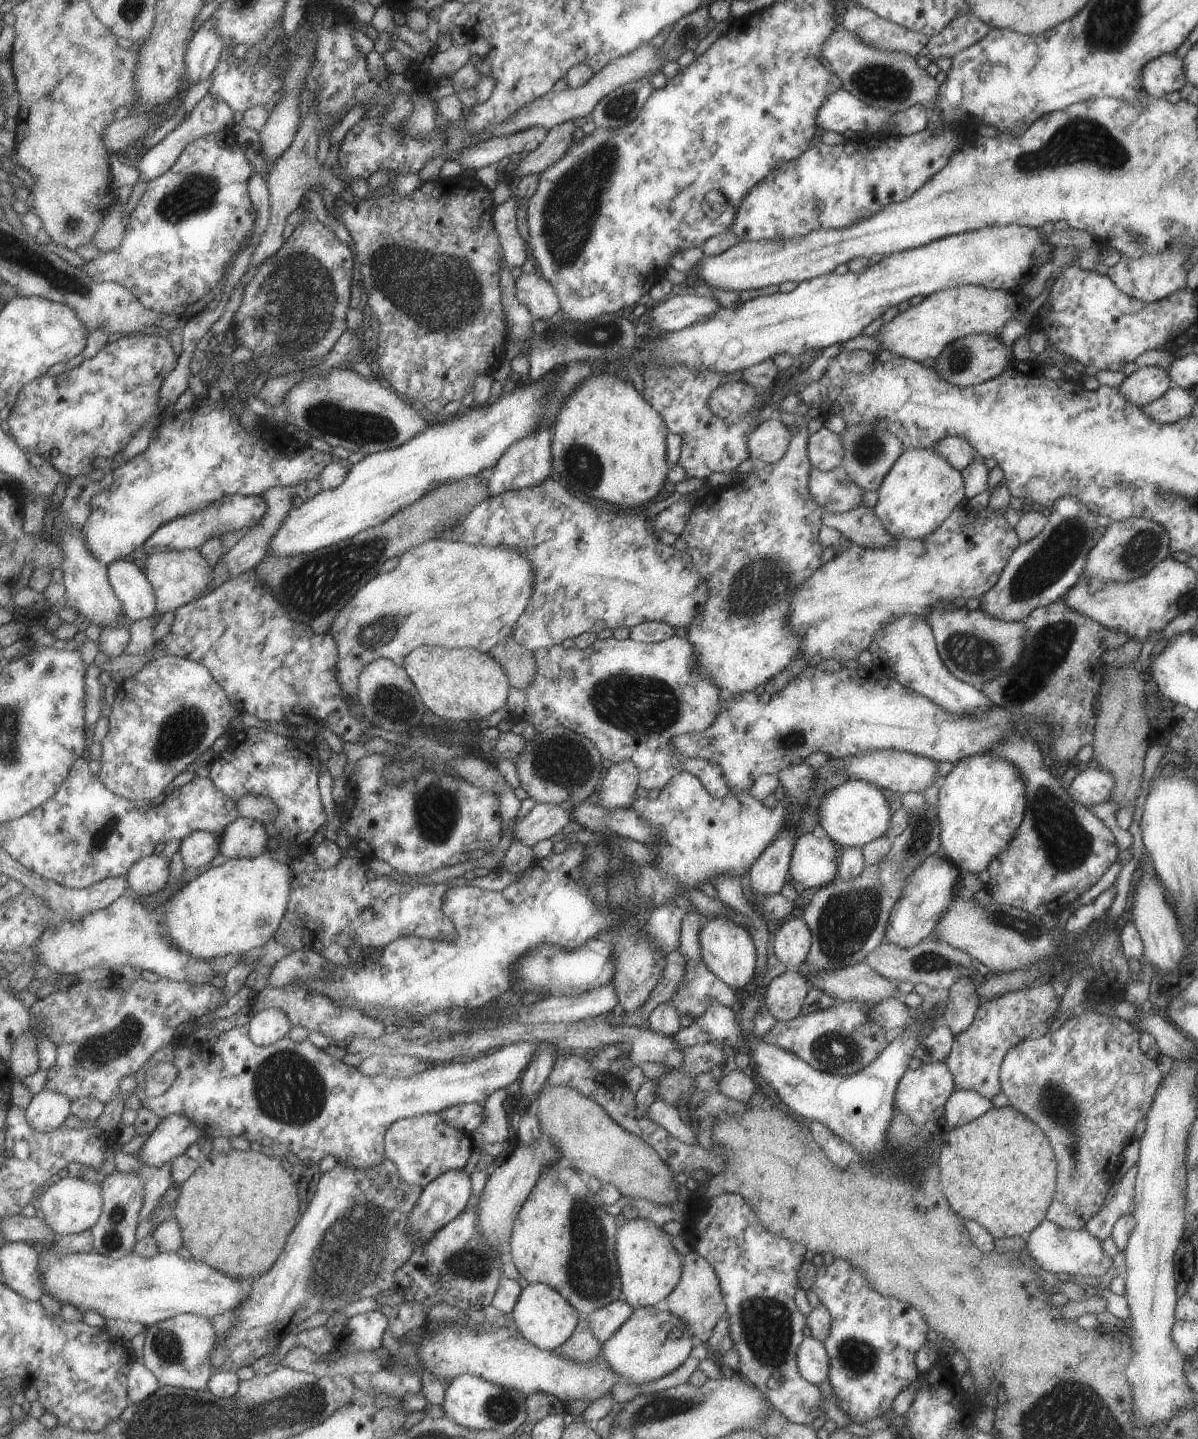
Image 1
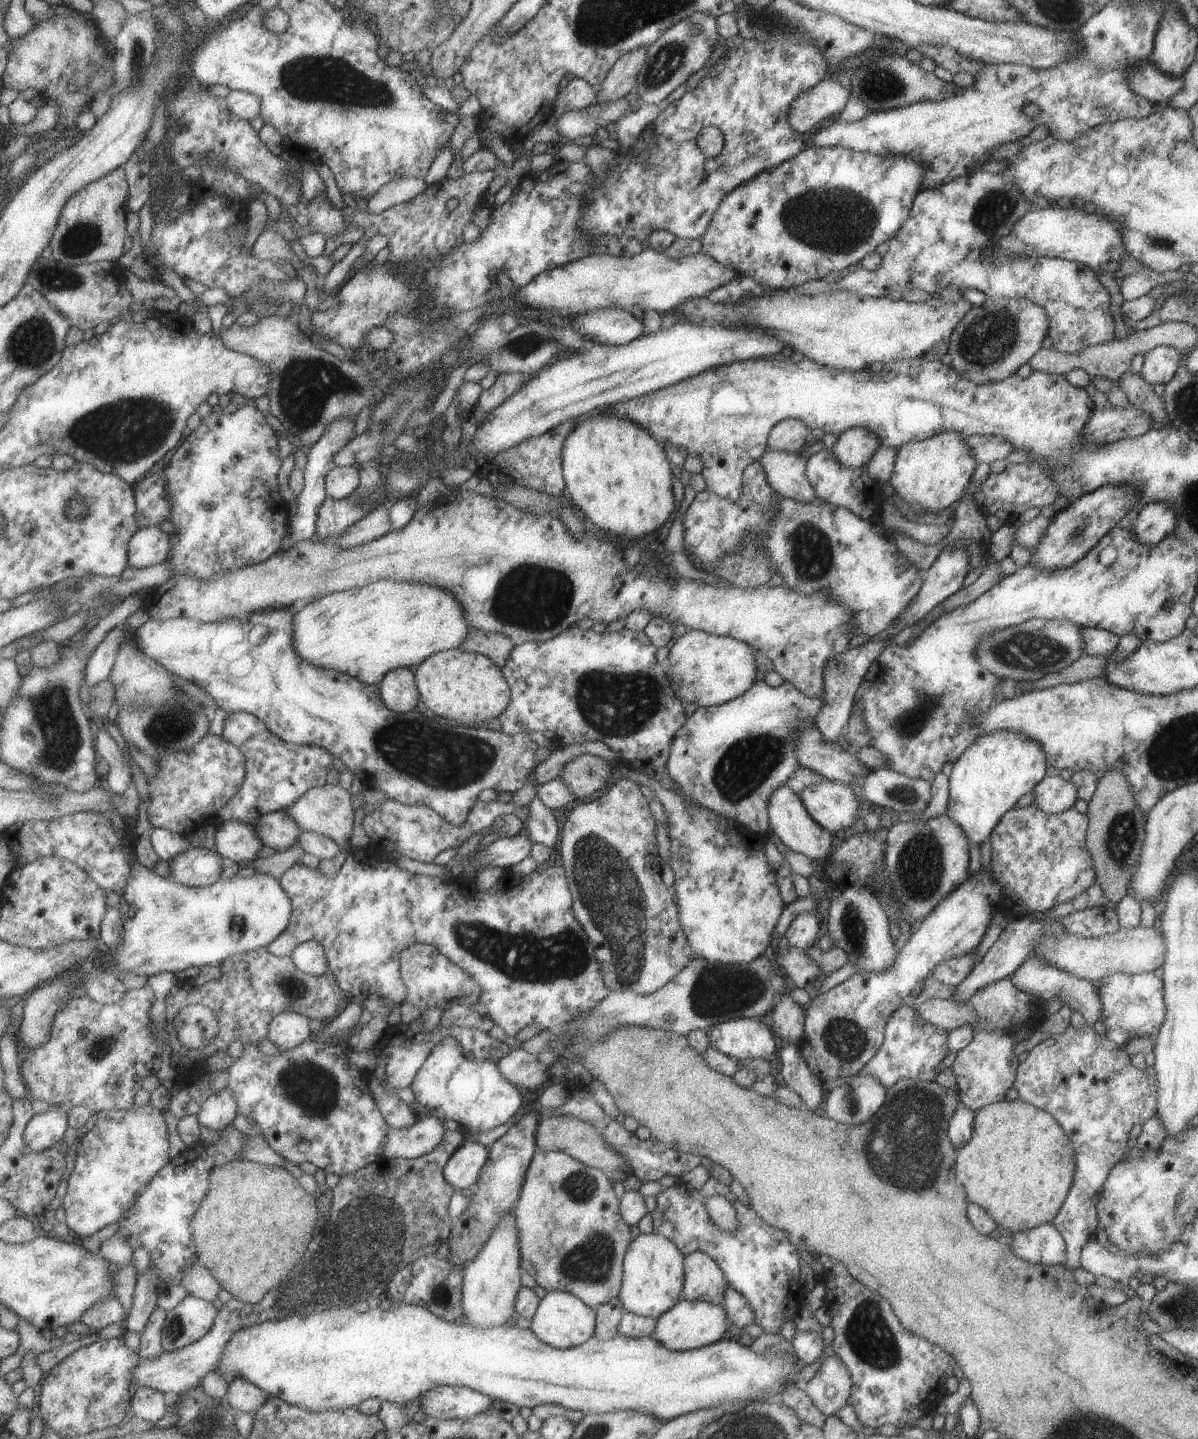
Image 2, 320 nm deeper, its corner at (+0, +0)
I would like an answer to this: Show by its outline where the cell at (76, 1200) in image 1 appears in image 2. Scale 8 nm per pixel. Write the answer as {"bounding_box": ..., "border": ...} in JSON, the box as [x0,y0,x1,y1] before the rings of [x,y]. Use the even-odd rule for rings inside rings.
{"bounding_box":[61,1104,169,1239],"border":[[[153,1104],[134,1106],[131,1110],[109,1110],[98,1113],[96,1123],[90,1131],[83,1131],[76,1150],[74,1171],[68,1180],[68,1191],[61,1204],[62,1219],[80,1238],[87,1239],[123,1219],[126,1213],[136,1204],[139,1190],[147,1186],[167,1164],[169,1156],[169,1126],[165,1122],[162,1110]]]}

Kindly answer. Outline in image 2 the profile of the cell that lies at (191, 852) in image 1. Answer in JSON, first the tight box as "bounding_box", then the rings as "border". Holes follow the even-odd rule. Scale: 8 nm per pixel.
{"bounding_box":[215,821,263,862],"border":[[[239,821],[218,822],[215,834],[215,850],[228,862],[255,861],[263,850],[255,825]]]}

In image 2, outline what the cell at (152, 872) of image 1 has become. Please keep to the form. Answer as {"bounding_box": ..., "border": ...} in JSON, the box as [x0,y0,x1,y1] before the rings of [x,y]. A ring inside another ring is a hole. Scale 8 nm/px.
{"bounding_box":[169,848,226,887],"border":[[[197,848],[169,861],[169,879],[189,887],[207,887],[222,880],[226,860],[215,849]]]}

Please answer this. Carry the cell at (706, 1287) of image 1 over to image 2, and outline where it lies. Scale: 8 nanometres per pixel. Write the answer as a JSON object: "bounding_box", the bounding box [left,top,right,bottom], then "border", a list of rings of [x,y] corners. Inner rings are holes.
{"bounding_box":[681,1251,727,1304],"border":[[[693,1251],[683,1258],[681,1299],[722,1304],[727,1282],[723,1272],[707,1254]]]}

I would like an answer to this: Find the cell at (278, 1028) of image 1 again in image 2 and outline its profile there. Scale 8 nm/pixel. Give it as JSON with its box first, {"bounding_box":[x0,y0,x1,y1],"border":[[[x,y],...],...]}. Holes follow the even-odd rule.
{"bounding_box":[268,1011,311,1051],"border":[[[295,1011],[283,1012],[270,1022],[268,1039],[278,1050],[291,1051],[311,1039],[310,1019]]]}

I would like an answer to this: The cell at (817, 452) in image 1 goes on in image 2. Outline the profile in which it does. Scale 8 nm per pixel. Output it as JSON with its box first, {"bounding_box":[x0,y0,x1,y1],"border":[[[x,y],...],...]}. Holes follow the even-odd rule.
{"bounding_box":[829,428,878,468],"border":[[[849,428],[839,434],[829,452],[841,467],[864,468],[878,445],[877,438],[865,428]]]}

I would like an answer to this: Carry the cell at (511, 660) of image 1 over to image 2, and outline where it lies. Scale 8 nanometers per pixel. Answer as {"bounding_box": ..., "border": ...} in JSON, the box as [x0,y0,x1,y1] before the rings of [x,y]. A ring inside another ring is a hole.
{"bounding_box":[459,627,514,669],"border":[[[470,627],[465,641],[459,644],[459,650],[478,653],[490,658],[497,668],[501,669],[508,660],[509,652],[514,648],[507,636],[498,633],[483,632],[481,629]]]}

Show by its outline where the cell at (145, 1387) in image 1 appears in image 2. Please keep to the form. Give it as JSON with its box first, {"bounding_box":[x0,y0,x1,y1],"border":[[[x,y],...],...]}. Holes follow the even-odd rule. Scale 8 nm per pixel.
{"bounding_box":[131,1387,170,1423],"border":[[[139,1387],[133,1397],[131,1408],[136,1417],[150,1423],[159,1422],[170,1408],[170,1398],[159,1390]]]}

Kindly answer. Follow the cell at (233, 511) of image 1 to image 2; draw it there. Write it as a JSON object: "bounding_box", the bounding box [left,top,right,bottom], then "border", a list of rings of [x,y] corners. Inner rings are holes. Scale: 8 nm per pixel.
{"bounding_box":[130,526,172,568],"border":[[[159,526],[143,527],[130,541],[130,566],[150,568],[168,560],[172,536]]]}

